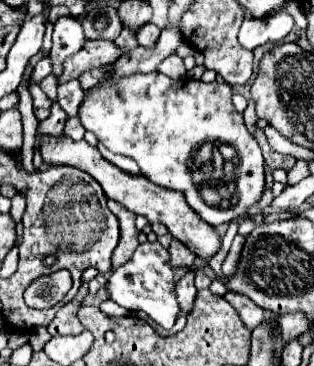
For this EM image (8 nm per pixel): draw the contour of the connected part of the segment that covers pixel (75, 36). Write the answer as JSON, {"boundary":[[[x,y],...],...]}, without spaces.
{"boundary":[[[59,16],[53,30],[53,48],[51,48],[51,60],[53,60],[53,74],[60,76],[63,72],[63,60],[69,56],[69,52],[79,52],[81,44],[85,42],[81,22],[73,16]]]}

